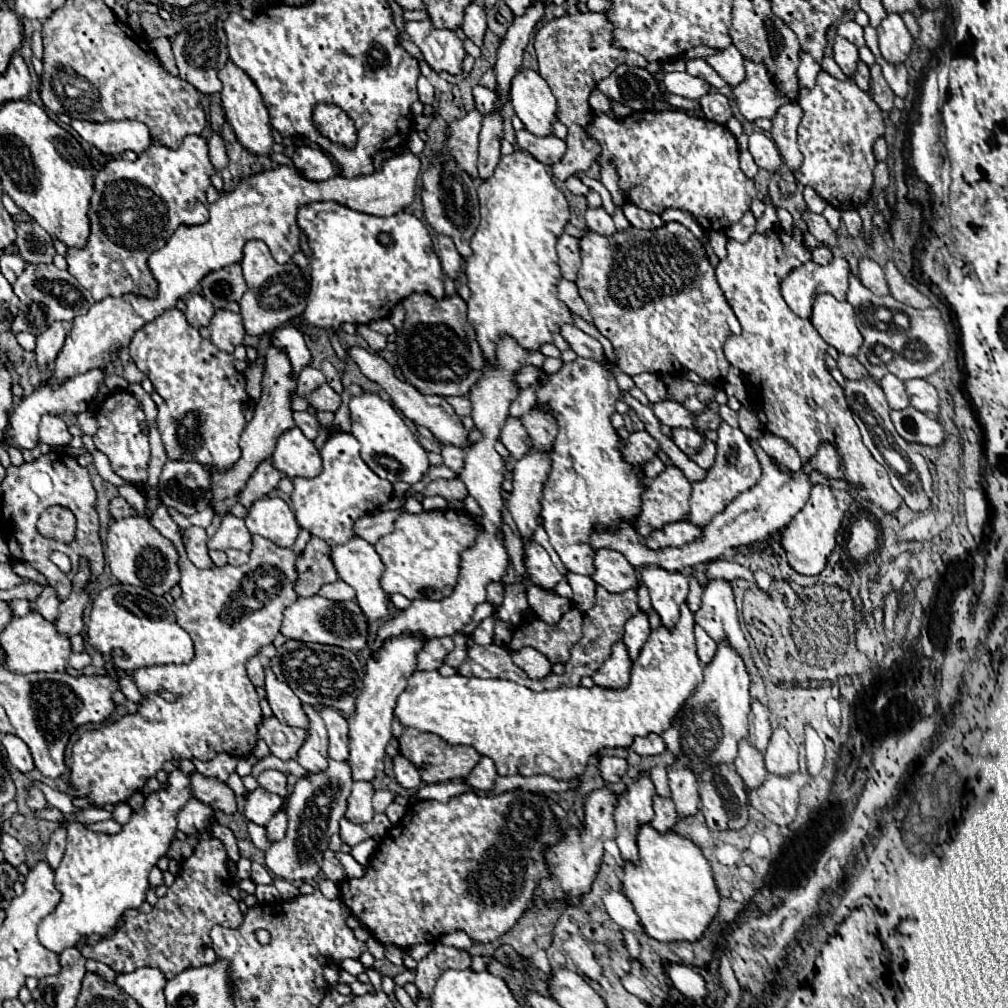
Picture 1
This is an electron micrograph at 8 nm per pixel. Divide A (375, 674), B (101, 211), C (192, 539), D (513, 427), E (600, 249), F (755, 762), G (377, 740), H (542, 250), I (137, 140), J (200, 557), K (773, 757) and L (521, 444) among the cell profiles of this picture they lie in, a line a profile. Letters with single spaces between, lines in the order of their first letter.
A G
B
C J
D L
E
F
H
I
K

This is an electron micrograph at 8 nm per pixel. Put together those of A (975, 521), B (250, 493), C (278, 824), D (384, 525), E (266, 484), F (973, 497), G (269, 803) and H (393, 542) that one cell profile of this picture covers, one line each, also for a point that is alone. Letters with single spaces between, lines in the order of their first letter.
A F
B E
C
D
G
H

